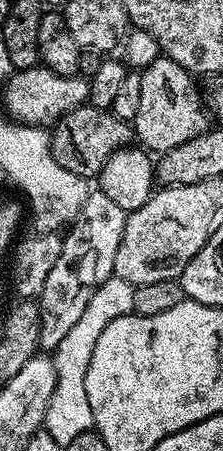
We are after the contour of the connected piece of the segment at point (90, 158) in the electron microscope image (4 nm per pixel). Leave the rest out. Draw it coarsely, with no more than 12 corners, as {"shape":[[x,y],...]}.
{"shape":[[73,108],[50,131],[53,160],[94,179],[133,130],[110,110]]}

